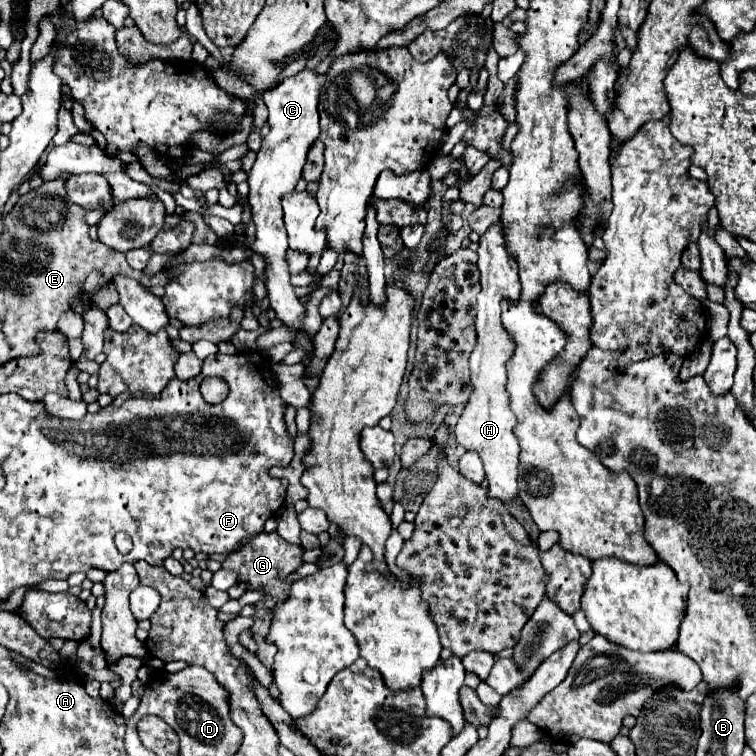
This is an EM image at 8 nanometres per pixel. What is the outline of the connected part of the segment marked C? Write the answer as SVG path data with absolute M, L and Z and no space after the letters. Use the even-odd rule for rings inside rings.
M302 70L292 78L282 80L278 86L262 94L264 104L270 112L268 126L270 132L262 140L262 148L258 152L256 164L248 172L248 202L252 206L252 216L256 222L256 240L252 250L262 254L268 262L266 266L266 290L270 298L270 308L276 312L278 320L282 320L290 328L302 328L304 306L298 302L294 294L294 286L290 284L288 264L286 264L286 250L288 250L288 236L284 230L282 220L282 204L280 200L292 192L302 178L302 170L306 164L308 148L320 136L320 114L318 114L318 100L324 88L326 74L318 74L316 70Z

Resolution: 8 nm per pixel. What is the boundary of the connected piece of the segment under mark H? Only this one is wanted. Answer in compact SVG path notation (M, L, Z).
M494 224L482 238L478 248L478 268L480 268L480 294L478 294L478 312L476 312L476 332L478 344L470 356L470 370L472 370L472 396L468 406L464 408L454 436L458 444L468 450L476 452L486 468L488 480L488 496L500 500L504 506L514 506L518 500L518 440L512 434L516 424L514 414L508 408L508 392L506 392L506 368L504 364L514 352L512 338L502 326L500 320L500 300L520 296L520 280L518 280L518 264L508 256L504 248L502 226Z

